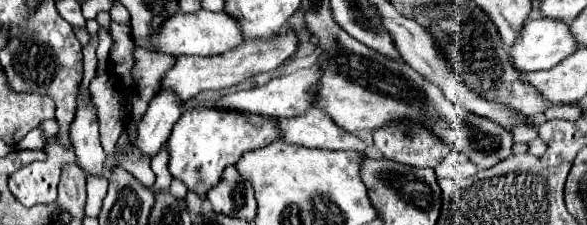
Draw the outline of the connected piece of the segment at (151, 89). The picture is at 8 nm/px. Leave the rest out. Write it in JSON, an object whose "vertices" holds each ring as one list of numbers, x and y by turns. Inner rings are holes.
{"vertices":[[134,45,134,69,132,77,136,81,136,95,132,99,132,118,139,123,146,113,150,99,158,93,158,81,162,81,162,73,170,69,172,55,148,51,144,47]]}

